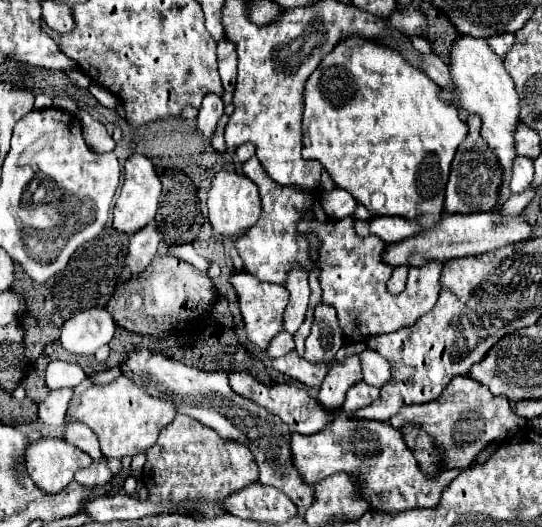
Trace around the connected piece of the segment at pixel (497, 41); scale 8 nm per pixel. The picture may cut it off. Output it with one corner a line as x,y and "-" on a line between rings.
504,34
504,36
492,36
492,38
488,38
488,46
490,46
500,58
506,56
506,52
512,48
512,44
514,44
514,36
512,36
512,34

